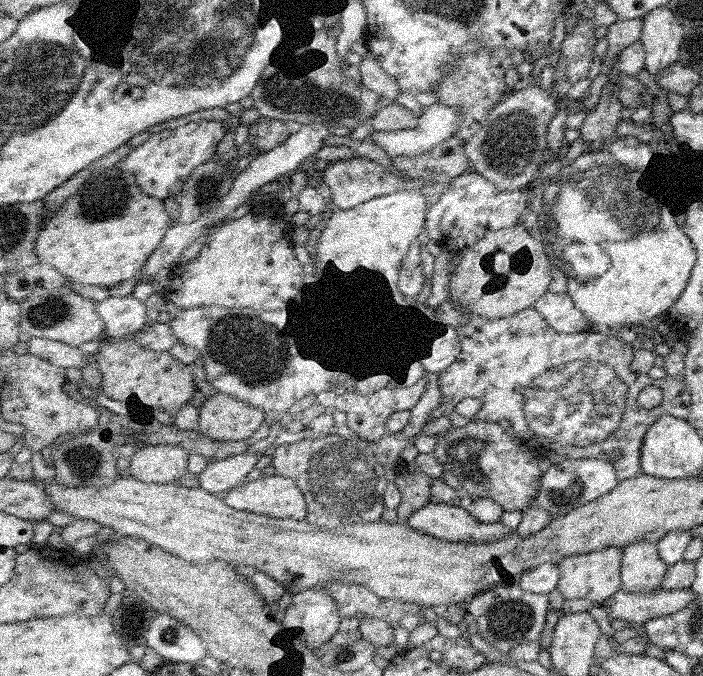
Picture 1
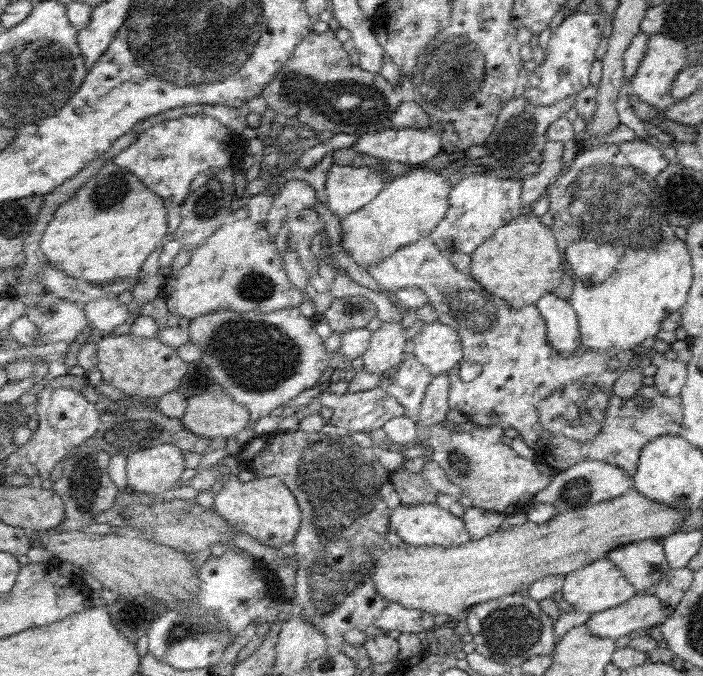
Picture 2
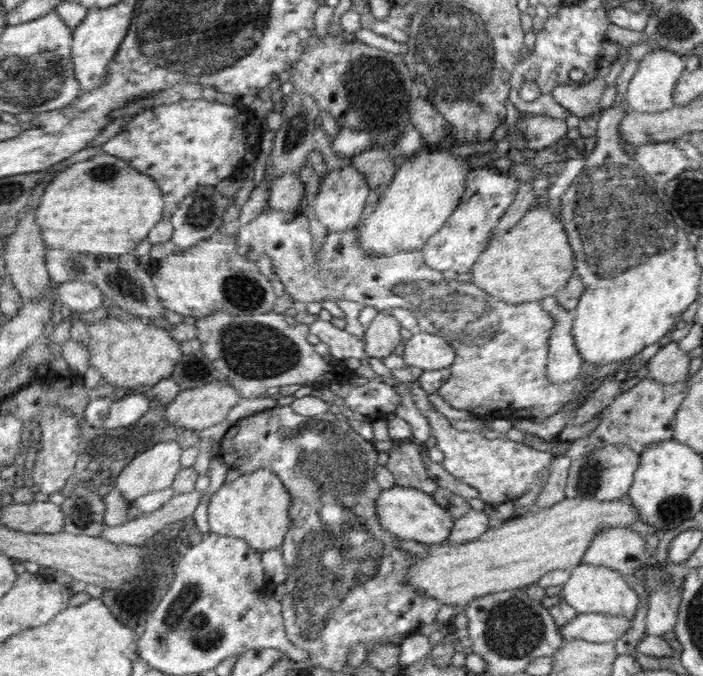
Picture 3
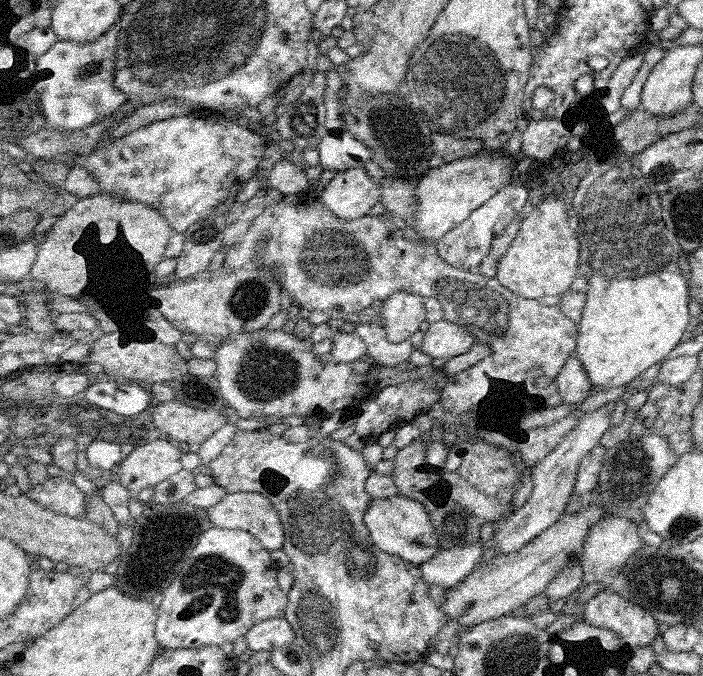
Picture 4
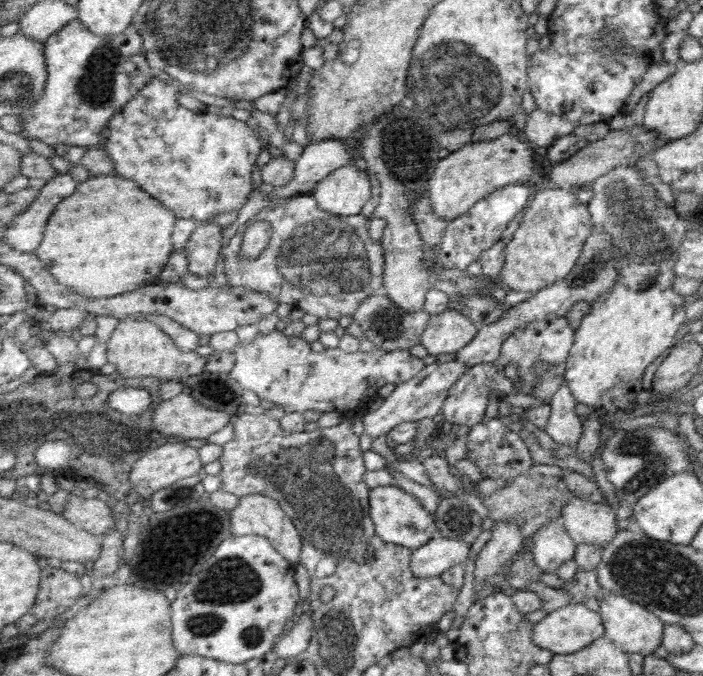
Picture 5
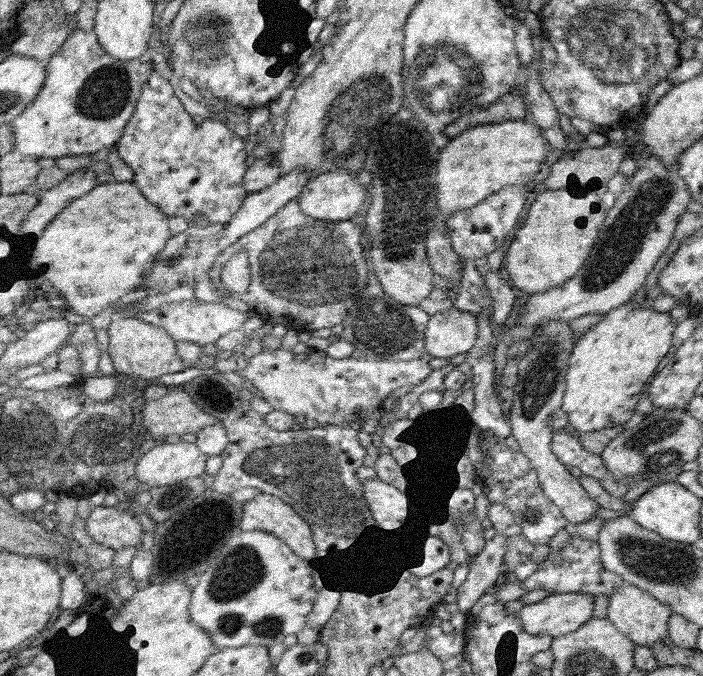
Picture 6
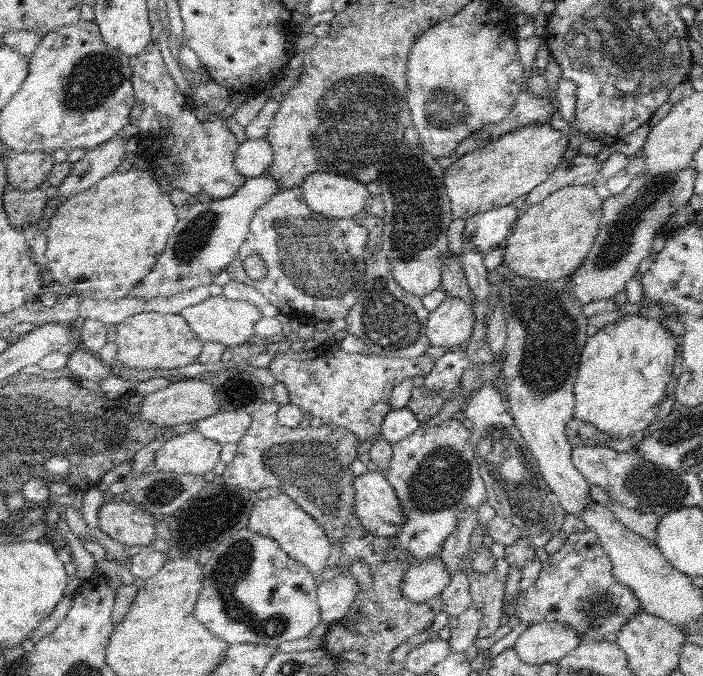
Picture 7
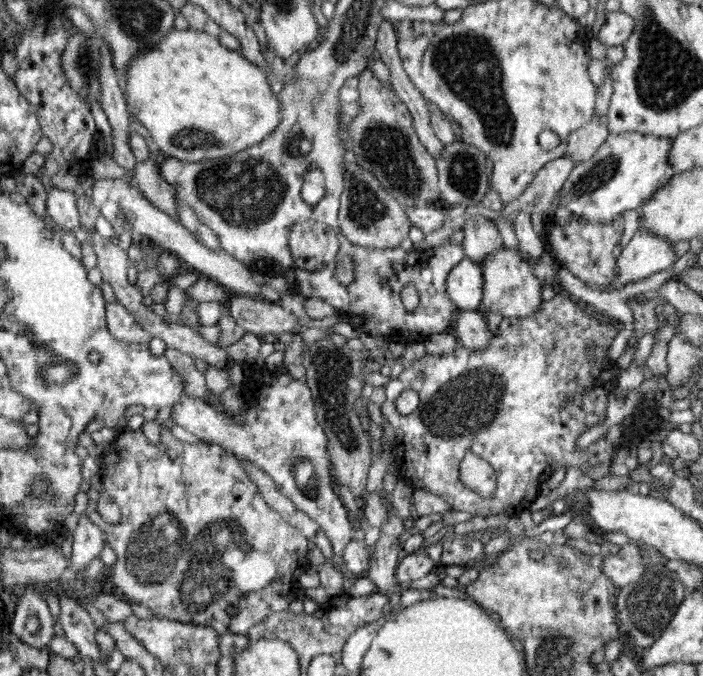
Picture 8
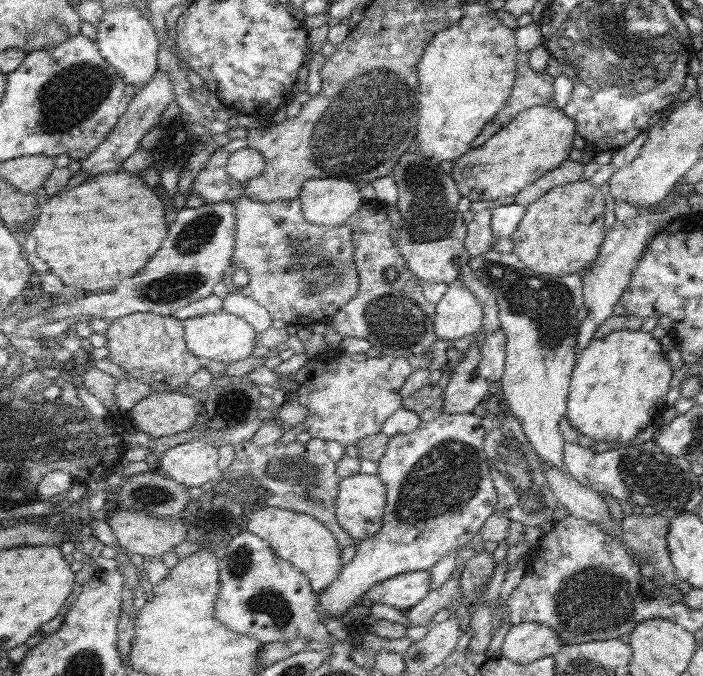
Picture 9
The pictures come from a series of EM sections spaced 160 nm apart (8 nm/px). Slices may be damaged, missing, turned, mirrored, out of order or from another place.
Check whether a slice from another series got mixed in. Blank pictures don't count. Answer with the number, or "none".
8

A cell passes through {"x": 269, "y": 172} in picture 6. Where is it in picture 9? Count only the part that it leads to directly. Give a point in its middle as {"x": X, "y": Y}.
{"x": 245, "y": 166}

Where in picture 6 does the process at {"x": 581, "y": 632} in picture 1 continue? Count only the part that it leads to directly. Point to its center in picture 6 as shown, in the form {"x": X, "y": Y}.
{"x": 596, "y": 659}

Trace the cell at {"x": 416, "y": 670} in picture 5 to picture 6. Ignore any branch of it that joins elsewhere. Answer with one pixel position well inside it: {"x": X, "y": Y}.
{"x": 421, "y": 668}

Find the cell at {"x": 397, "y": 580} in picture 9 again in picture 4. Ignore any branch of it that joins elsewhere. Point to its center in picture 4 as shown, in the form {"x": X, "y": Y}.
{"x": 451, "y": 568}

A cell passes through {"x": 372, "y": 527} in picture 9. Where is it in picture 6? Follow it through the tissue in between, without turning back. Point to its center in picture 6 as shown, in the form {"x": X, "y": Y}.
{"x": 398, "y": 513}

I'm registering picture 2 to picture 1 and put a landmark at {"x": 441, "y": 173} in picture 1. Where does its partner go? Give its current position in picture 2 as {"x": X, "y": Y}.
{"x": 443, "y": 169}

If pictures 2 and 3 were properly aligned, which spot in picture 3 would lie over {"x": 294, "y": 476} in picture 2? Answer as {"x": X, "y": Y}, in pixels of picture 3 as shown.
{"x": 289, "y": 459}

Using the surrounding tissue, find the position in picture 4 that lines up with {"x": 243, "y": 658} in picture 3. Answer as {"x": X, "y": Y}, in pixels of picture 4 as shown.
{"x": 247, "y": 630}

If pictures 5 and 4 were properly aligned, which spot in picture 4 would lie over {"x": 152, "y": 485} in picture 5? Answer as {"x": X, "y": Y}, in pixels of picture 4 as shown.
{"x": 143, "y": 478}

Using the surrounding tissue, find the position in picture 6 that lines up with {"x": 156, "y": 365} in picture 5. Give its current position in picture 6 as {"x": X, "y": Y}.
{"x": 151, "y": 366}

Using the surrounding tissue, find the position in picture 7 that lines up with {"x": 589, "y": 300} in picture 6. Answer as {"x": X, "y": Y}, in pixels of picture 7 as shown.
{"x": 586, "y": 294}

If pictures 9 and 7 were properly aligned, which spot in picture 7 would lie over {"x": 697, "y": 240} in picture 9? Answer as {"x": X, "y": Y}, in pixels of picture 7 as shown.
{"x": 699, "y": 235}

